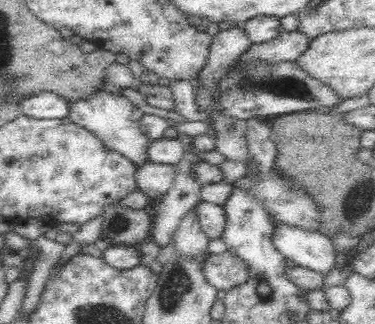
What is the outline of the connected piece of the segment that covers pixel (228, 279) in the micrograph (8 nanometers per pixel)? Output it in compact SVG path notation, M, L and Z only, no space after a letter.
M228 251L210 254L205 260L205 277L217 290L228 291L246 279L247 271L243 260Z

